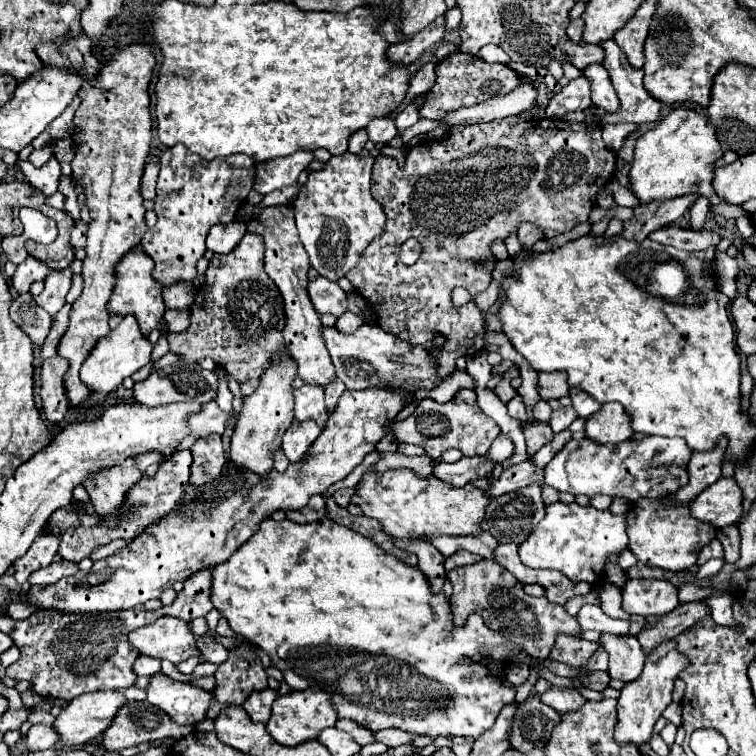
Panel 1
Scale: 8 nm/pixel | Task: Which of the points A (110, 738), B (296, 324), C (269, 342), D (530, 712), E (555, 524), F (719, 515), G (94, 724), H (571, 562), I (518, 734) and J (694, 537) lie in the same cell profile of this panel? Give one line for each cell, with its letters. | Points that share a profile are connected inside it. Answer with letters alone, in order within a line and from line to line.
A
B
C
D I
E H
F
G
J

